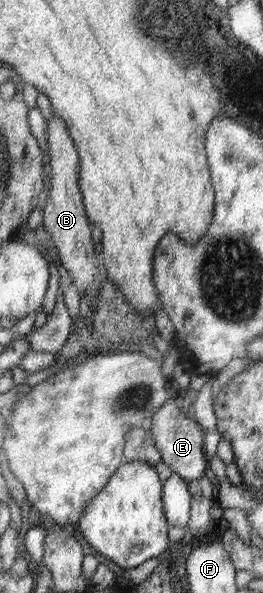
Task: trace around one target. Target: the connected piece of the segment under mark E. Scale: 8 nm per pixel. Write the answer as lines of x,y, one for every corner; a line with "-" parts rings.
175,399
167,401
157,413
150,417
151,431
154,440
161,454
161,462
171,468
172,473
180,474
186,482
195,481
197,477
203,475
205,467
207,467
207,459
205,459
205,451
203,451
203,437
205,431
199,423
195,423
195,419
189,419
181,413
181,409
177,407

